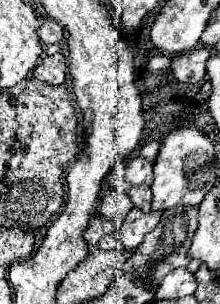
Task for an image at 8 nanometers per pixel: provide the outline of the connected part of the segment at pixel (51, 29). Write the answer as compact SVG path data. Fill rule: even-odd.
M46 20L42 26L40 26L40 30L38 30L38 38L40 38L40 42L42 44L54 44L54 42L60 42L62 40L62 36L64 36L64 30L62 30L62 26L58 24L58 22L54 22L54 20Z

